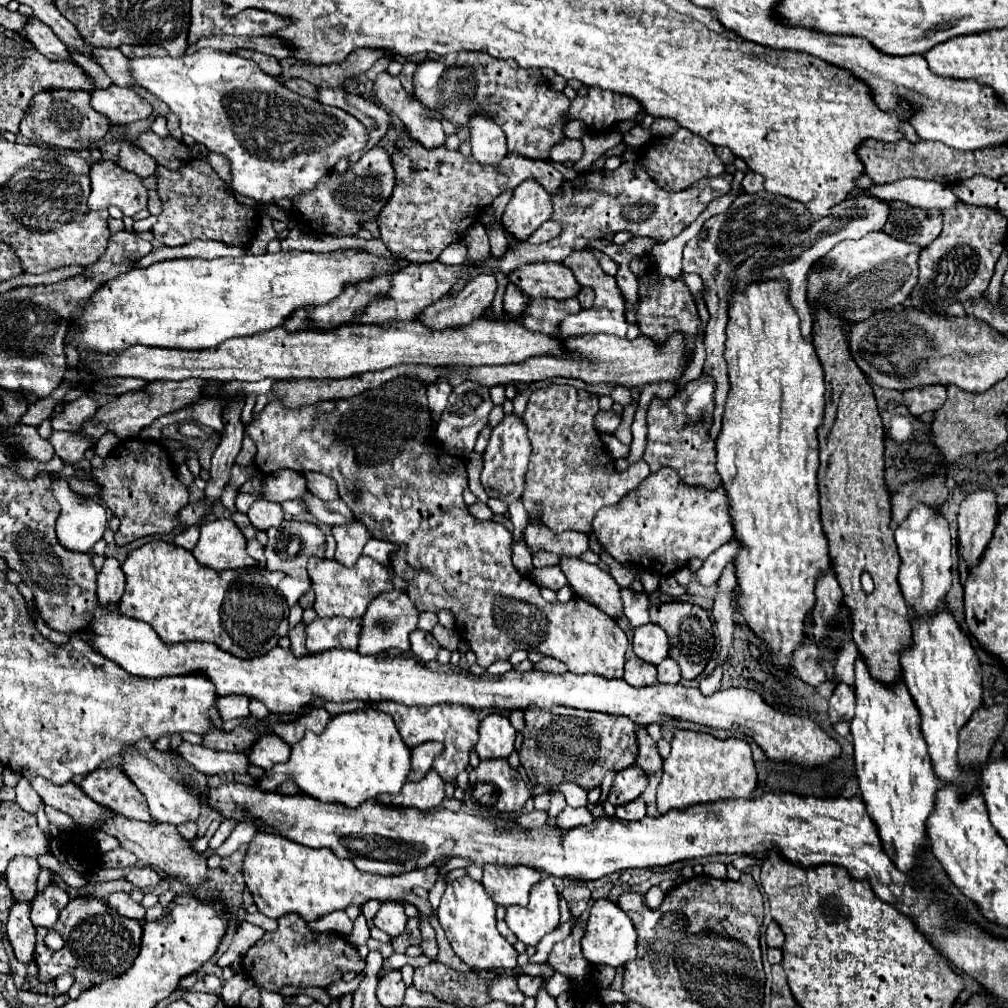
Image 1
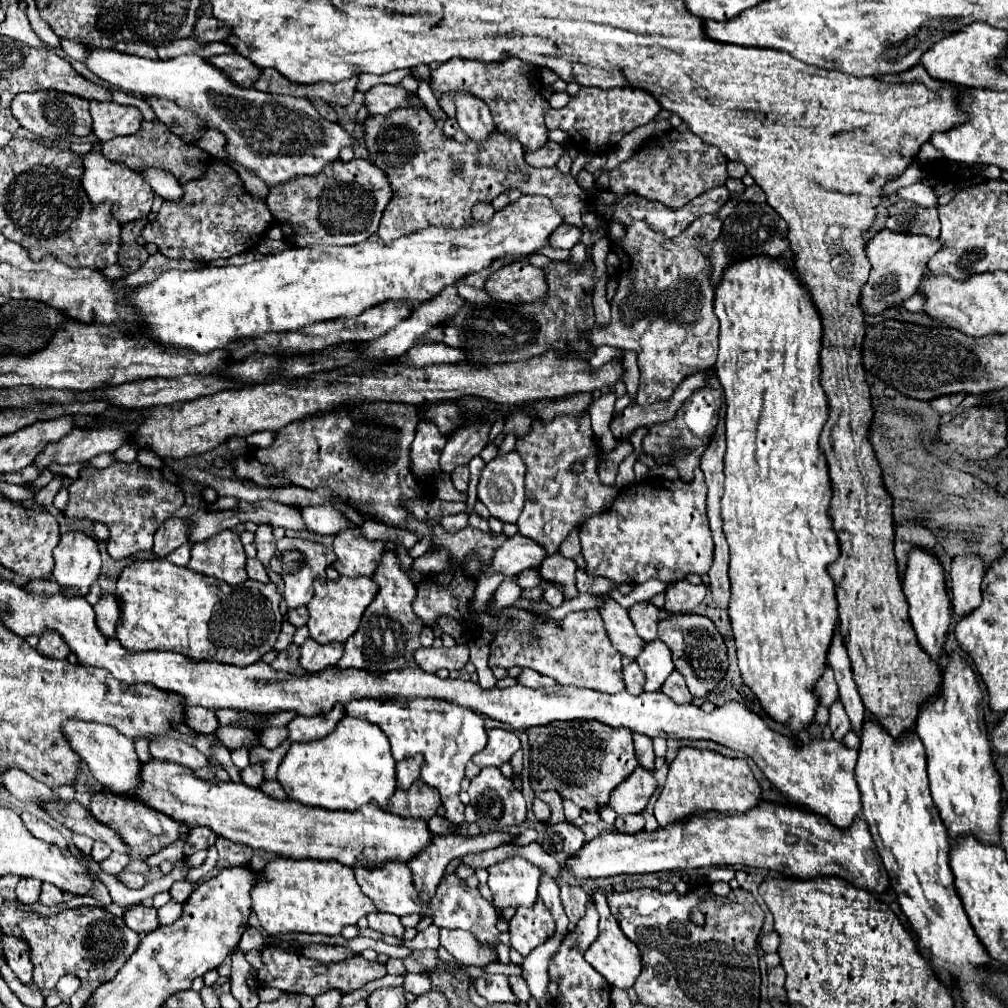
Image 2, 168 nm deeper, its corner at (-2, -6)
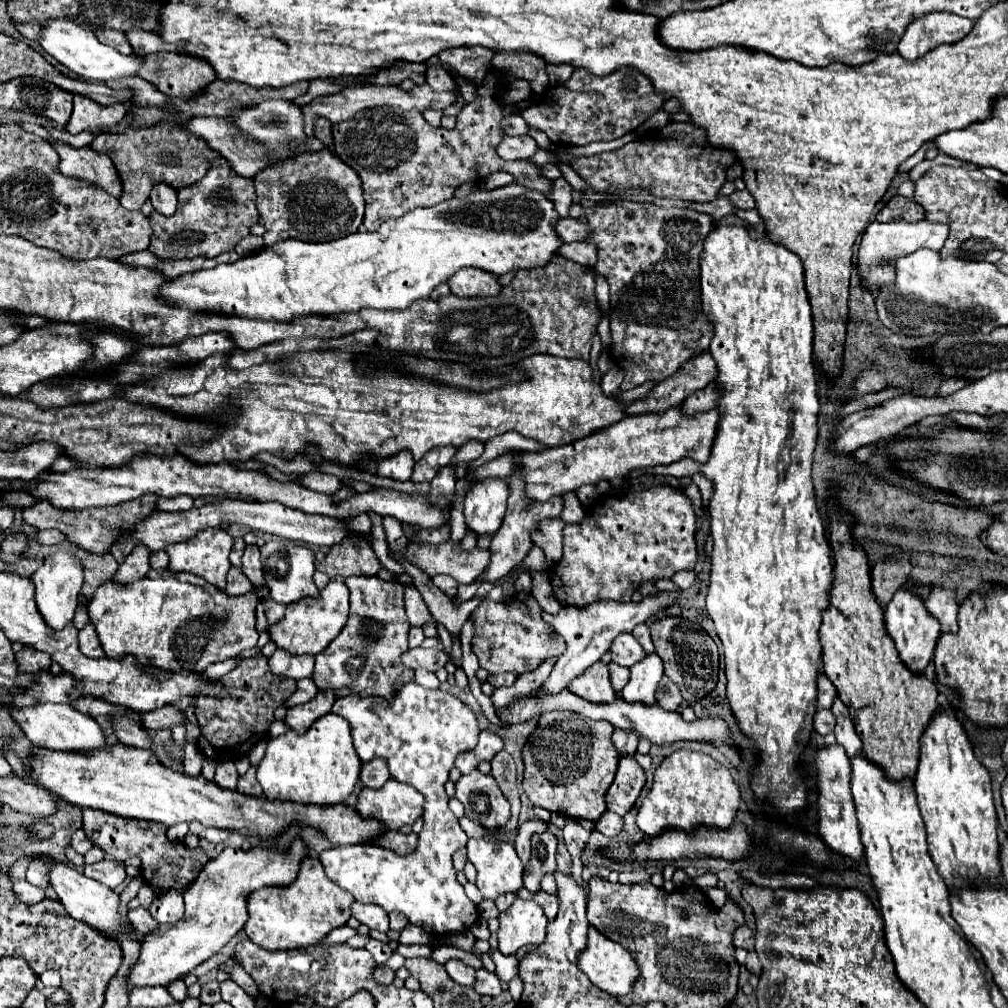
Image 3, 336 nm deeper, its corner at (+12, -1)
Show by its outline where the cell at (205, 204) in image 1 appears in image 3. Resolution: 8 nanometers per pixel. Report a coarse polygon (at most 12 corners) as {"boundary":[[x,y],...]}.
{"boundary":[[216,159],[150,215],[162,259],[218,257],[250,235],[254,181]]}

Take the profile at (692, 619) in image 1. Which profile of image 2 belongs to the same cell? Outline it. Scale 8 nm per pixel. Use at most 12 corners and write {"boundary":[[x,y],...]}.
{"boundary":[[700,614],[658,622],[676,670],[700,698],[728,668],[726,644]]}

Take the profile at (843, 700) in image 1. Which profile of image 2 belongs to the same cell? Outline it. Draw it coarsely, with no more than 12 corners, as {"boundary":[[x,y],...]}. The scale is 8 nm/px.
{"boundary":[[836,700],[830,706],[828,726],[834,740],[850,732],[844,704]]}

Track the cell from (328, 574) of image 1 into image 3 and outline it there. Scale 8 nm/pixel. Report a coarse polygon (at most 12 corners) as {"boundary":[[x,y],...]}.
{"boundary":[[332,579],[268,627],[278,649],[318,655],[348,621],[350,591]]}

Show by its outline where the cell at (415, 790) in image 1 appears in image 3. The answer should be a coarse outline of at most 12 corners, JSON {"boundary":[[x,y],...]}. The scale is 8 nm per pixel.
{"boundary":[[388,779],[364,787],[356,811],[398,831],[422,817],[424,797]]}

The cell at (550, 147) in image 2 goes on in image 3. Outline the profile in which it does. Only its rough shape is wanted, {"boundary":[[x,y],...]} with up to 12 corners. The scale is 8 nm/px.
{"boundary":[[504,137],[498,155],[504,161],[528,159],[538,151],[532,137]]}

